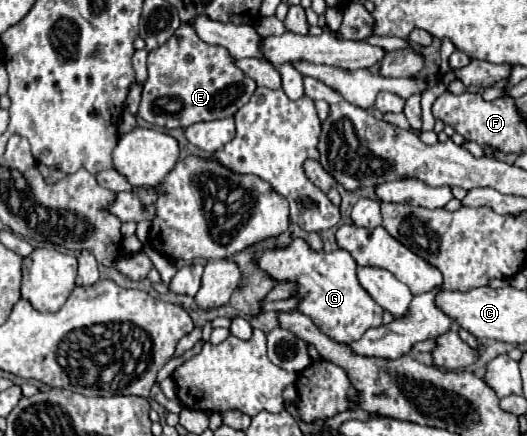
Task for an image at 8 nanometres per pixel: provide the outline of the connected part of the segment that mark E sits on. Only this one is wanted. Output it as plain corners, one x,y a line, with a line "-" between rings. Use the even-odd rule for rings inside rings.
181,24
163,46
149,52
147,68
149,78
143,84
137,116
165,130
187,128
201,120
229,118
249,102
257,88
249,76
235,68
225,48
215,48
199,40
189,24

